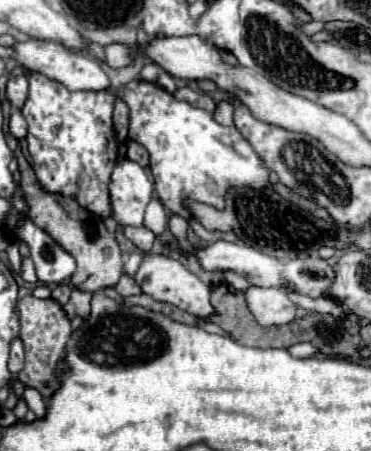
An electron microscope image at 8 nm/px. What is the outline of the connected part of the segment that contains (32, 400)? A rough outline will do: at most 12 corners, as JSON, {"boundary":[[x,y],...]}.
{"boundary":[[25,386],[25,398],[29,410],[37,418],[45,416],[45,402],[35,388]]}

